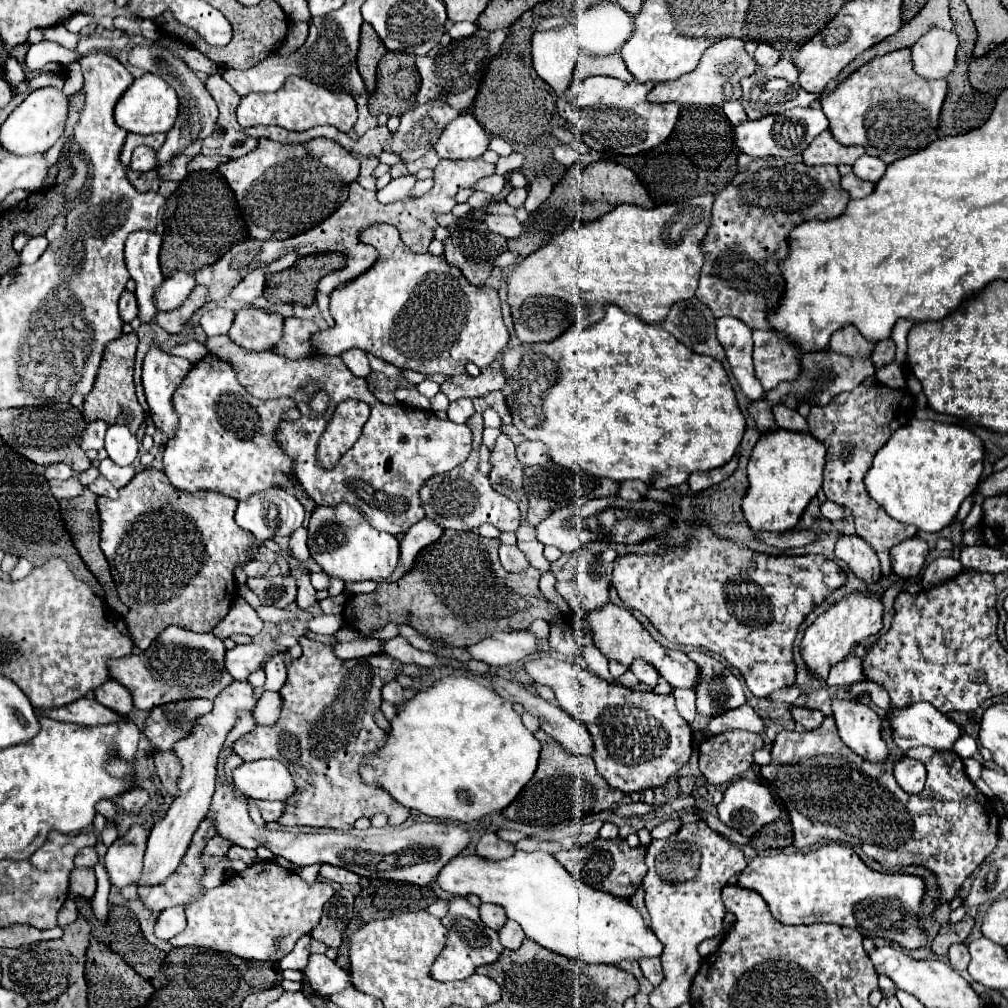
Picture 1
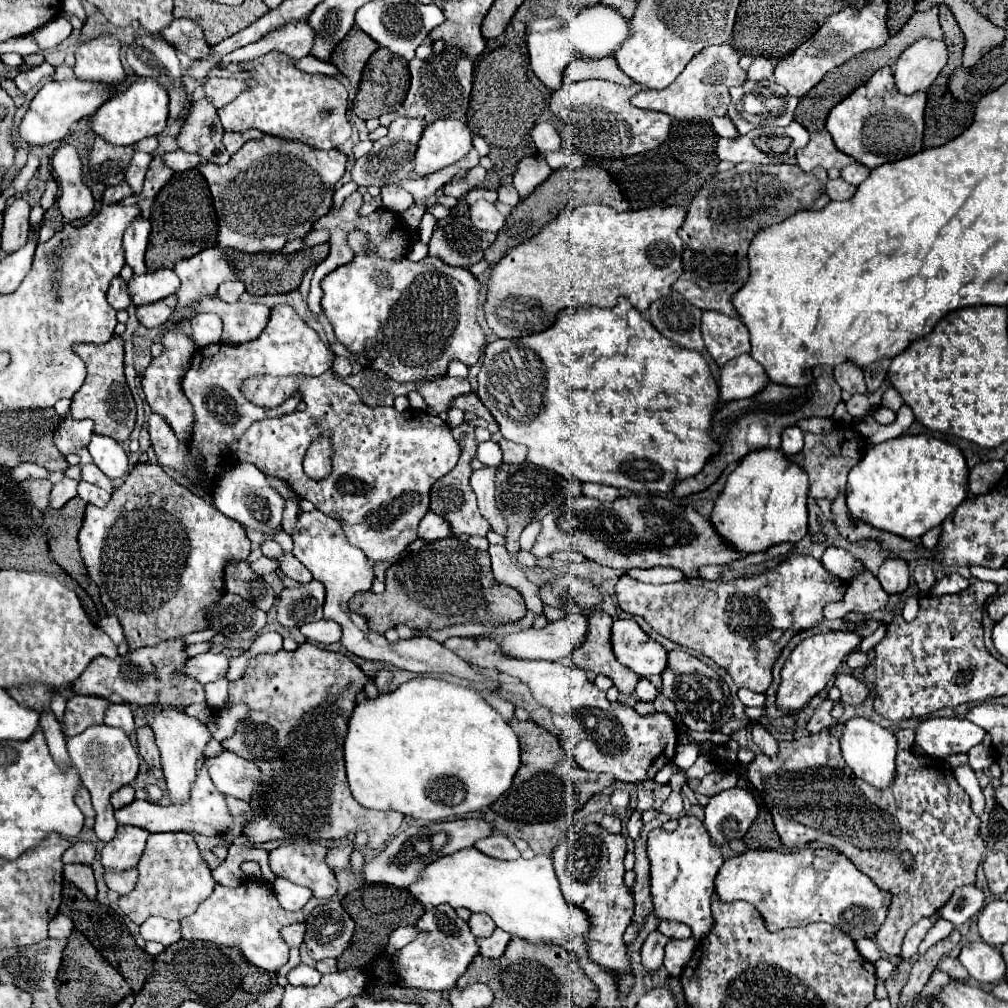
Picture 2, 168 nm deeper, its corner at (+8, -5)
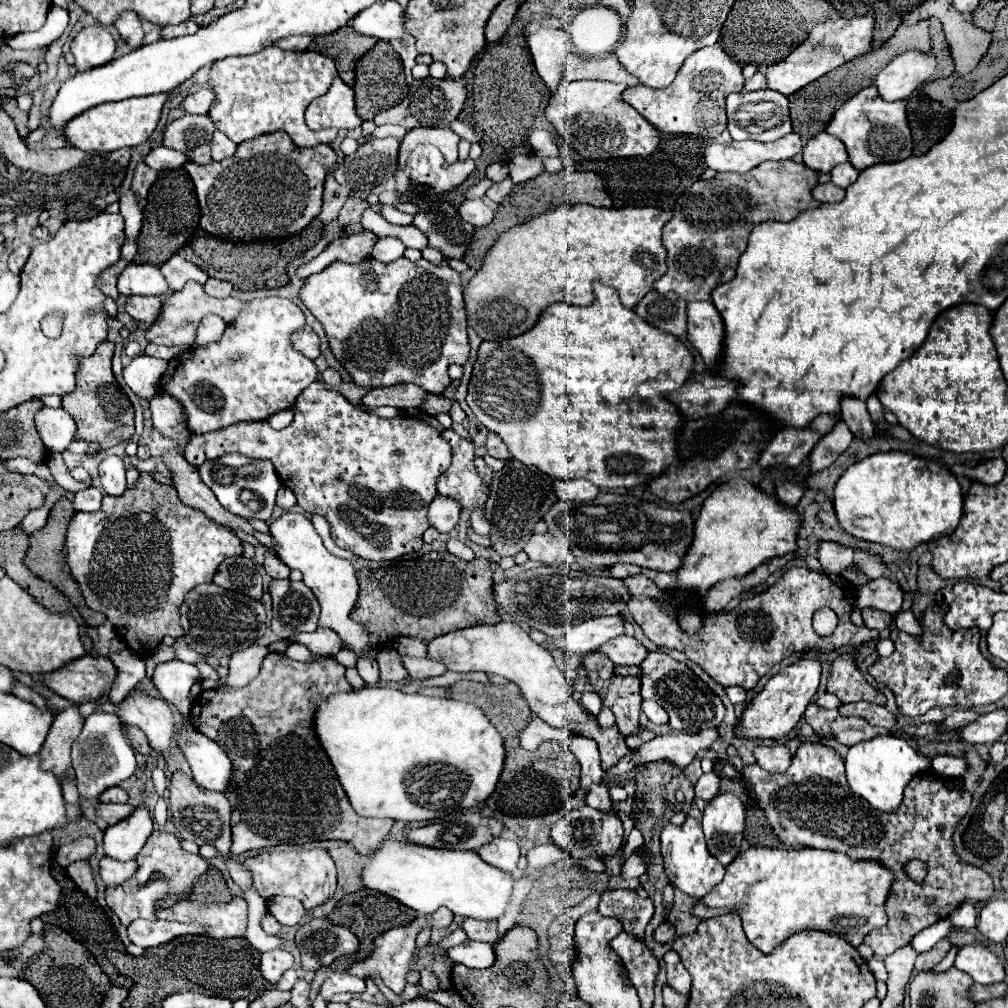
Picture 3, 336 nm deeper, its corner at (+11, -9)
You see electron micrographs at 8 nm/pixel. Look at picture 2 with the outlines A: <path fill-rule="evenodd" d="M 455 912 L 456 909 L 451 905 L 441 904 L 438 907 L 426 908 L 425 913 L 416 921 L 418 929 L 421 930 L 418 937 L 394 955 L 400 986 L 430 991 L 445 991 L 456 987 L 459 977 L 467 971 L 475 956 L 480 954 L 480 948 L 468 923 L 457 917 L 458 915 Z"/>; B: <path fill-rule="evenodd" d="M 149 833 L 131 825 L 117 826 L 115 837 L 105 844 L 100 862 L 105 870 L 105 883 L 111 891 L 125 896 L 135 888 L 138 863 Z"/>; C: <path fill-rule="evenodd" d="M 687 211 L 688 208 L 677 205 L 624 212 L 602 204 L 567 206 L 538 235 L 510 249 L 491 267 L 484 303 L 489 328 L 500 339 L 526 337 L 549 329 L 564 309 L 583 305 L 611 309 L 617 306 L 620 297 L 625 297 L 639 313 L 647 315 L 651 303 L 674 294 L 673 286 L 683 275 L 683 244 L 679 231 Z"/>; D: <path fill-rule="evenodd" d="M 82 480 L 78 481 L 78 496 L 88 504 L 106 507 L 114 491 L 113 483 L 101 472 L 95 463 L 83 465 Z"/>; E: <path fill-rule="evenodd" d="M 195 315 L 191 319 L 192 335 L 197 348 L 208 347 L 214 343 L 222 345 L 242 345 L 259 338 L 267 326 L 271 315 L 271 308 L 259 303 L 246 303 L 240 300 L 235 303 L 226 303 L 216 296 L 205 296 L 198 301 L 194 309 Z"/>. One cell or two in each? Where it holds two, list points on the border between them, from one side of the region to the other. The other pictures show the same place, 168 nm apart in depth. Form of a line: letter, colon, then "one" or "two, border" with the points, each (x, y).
A: one
B: two, border (137, 868), (134, 867), (124, 871), (106, 870)
C: one
D: two, border (82, 480), (84, 479), (111, 492)
E: two, border (195, 312), (210, 311), (220, 318), (222, 322), (221, 340)

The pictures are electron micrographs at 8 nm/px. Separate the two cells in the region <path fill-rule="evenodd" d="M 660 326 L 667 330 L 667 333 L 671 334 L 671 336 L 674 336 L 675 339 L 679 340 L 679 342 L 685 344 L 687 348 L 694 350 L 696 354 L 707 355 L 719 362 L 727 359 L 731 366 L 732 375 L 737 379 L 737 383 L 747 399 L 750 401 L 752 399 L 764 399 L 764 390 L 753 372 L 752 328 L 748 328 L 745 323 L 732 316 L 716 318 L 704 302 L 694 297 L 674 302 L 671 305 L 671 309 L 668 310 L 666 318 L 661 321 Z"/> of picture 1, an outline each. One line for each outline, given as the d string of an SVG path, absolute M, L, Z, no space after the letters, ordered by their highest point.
M694 297L674 302L660 326L696 354L722 362L726 355L717 340L715 321L711 309Z
M732 316L716 318L716 335L725 350L732 375L748 400L764 399L765 393L752 365L752 328Z

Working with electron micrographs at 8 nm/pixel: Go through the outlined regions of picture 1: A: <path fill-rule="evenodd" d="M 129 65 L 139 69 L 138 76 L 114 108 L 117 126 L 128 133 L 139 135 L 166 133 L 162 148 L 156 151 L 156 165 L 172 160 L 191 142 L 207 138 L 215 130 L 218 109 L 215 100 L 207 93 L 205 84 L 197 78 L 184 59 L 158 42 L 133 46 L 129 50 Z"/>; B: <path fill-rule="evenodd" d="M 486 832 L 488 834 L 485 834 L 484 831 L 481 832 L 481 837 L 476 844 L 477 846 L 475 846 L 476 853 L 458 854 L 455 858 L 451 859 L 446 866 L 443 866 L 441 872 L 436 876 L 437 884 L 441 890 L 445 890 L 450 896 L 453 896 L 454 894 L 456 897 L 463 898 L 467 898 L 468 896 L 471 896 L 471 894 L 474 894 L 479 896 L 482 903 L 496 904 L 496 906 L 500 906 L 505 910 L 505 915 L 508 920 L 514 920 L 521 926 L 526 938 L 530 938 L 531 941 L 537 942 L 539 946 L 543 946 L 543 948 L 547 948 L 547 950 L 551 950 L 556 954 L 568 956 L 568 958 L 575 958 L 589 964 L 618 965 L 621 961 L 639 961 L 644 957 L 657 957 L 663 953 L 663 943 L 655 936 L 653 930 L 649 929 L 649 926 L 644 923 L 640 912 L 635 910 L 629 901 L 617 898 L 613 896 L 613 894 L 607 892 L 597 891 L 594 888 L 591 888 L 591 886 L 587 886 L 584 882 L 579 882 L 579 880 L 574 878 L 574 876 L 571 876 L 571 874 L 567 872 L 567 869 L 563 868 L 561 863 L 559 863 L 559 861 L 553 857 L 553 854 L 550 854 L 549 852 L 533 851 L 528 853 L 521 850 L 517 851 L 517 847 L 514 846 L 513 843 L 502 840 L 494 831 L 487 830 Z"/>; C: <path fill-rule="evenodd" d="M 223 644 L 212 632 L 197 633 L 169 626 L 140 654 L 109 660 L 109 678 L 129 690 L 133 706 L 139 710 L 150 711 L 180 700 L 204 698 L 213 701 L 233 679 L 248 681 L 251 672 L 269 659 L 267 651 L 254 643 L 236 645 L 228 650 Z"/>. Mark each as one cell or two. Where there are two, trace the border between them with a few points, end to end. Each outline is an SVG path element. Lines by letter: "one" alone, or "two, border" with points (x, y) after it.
A: two, border (141, 73), (150, 72), (162, 77), (173, 89), (178, 100), (176, 118), (166, 133)
B: two, border (518, 851), (503, 859), (489, 859), (475, 853)
C: two, border (226, 650), (223, 653), (223, 668), (234, 678)

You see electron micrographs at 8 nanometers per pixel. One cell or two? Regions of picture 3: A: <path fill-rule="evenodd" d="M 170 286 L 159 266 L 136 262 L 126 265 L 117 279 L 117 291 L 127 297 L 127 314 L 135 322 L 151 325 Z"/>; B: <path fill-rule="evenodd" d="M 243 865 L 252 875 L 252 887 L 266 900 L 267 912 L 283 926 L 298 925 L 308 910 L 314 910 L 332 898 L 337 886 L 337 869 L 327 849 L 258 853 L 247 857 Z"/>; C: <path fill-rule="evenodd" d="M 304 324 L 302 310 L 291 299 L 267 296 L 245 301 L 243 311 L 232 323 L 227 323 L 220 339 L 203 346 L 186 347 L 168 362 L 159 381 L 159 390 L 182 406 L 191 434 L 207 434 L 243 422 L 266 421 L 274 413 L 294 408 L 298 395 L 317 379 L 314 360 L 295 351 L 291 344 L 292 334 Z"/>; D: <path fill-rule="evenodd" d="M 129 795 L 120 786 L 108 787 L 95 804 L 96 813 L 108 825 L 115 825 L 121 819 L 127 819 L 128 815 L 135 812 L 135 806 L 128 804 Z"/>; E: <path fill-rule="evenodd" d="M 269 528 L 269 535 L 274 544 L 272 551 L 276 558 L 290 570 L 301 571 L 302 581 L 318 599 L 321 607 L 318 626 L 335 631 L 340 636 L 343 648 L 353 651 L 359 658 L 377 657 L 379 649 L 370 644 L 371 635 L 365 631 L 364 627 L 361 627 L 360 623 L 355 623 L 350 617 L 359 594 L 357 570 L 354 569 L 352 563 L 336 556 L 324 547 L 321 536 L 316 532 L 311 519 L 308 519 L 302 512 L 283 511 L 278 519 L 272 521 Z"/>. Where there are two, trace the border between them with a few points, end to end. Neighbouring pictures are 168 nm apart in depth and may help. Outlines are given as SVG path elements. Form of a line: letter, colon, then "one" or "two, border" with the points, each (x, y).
A: two, border (127, 297), (130, 294), (154, 294), (161, 297)
B: two, border (266, 900), (271, 896), (277, 895), (292, 896), (307, 910)
C: one
D: two, border (98, 801), (112, 802), (126, 803)
E: one

